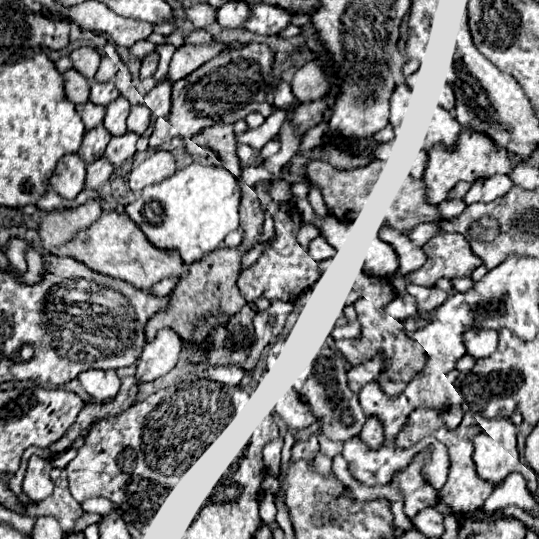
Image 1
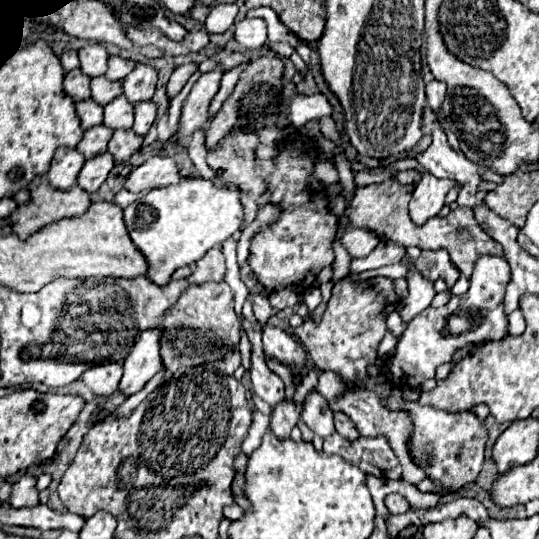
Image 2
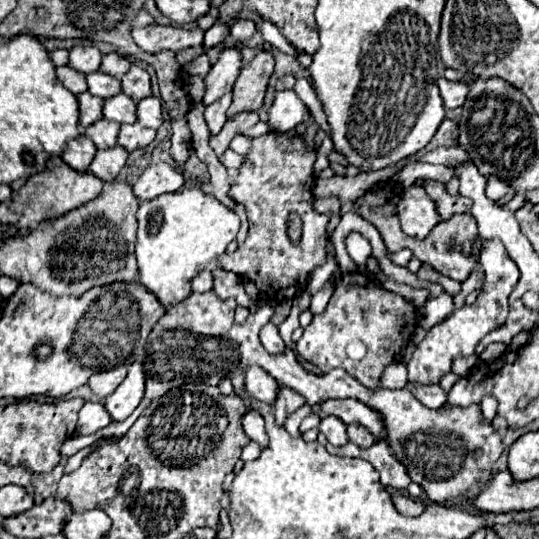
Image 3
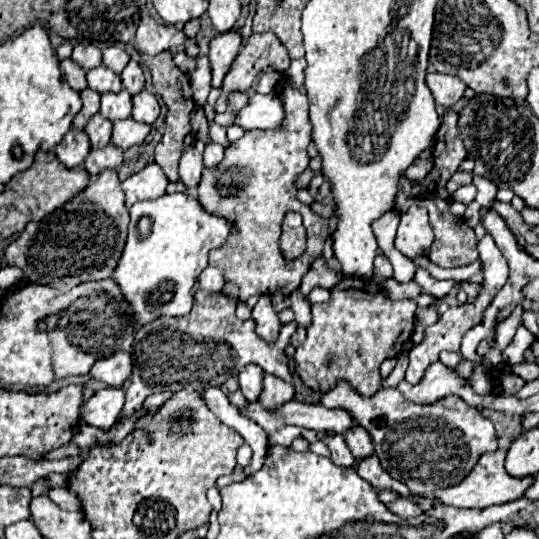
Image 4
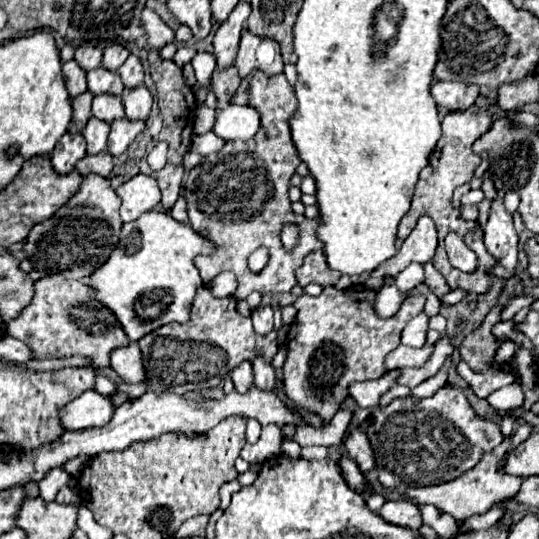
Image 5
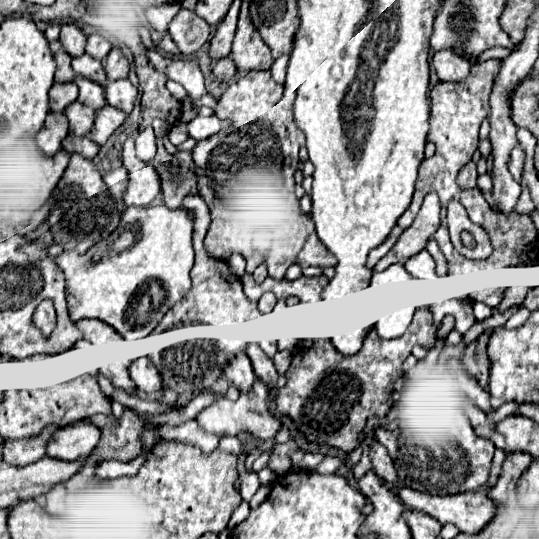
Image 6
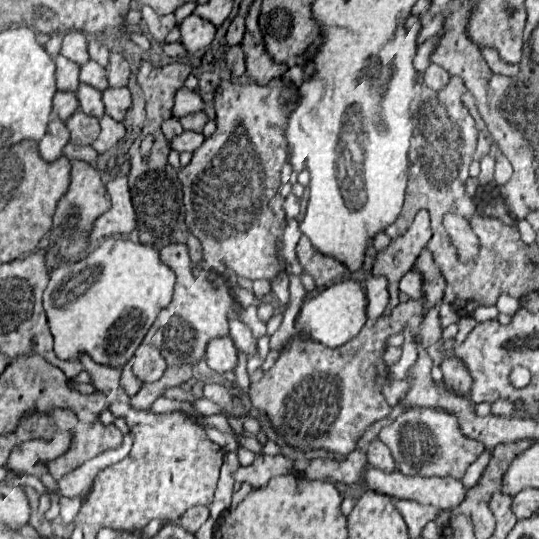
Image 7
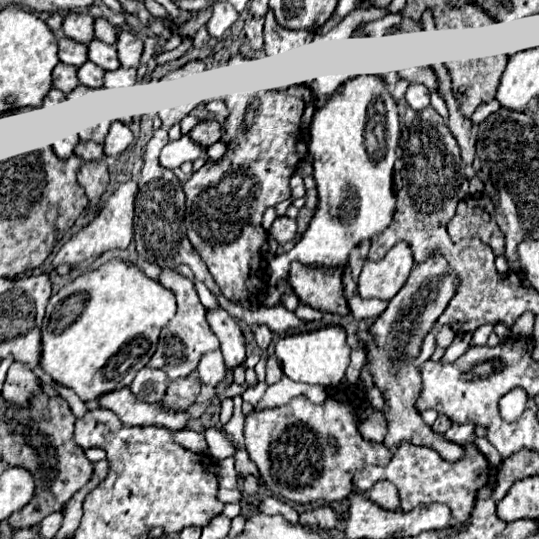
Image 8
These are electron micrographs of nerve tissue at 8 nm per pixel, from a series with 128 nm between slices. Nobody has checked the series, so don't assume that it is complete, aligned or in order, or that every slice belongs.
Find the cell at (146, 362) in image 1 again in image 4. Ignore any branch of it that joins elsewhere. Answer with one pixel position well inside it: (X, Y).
(102, 410)

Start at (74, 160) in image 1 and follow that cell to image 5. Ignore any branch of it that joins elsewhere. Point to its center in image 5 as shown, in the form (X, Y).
(71, 149)

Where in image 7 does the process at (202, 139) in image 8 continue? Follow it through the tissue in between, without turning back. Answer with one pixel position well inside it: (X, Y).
(196, 122)

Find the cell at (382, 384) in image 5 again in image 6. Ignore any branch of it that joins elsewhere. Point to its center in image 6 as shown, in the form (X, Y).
(280, 463)

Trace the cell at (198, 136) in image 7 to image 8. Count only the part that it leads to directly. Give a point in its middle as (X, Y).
(175, 153)

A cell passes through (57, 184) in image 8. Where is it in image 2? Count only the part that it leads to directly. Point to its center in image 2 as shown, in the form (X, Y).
(48, 206)

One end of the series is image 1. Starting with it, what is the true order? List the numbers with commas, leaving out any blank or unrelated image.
1, 2, 3, 4, 5, 6, 7, 8

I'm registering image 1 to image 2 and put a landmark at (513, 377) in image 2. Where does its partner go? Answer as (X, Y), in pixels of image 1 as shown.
(537, 372)

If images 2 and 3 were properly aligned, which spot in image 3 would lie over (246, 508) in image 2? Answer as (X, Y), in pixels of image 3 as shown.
(254, 504)

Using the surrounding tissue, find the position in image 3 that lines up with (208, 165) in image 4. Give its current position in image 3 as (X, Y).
(210, 167)

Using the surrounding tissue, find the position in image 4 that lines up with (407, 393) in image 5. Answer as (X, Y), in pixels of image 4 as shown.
(406, 396)

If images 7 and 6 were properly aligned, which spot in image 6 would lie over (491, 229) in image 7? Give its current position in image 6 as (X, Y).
(493, 219)

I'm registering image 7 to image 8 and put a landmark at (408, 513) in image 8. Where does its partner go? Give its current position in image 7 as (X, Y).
(408, 482)

